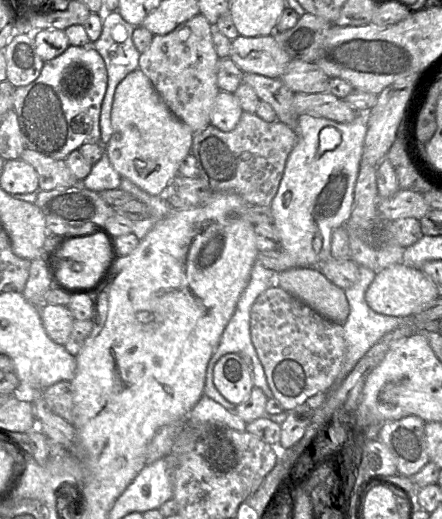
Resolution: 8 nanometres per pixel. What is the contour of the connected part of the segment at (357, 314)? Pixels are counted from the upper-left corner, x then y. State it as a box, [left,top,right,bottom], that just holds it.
[341,266,411,380]

